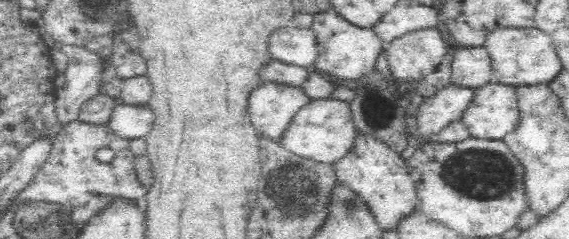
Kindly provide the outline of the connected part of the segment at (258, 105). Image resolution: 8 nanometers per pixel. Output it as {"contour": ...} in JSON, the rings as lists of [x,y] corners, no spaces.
{"contour":[[[261,82],[248,94],[248,113],[260,136],[279,143],[291,119],[311,100],[302,85]]]}

